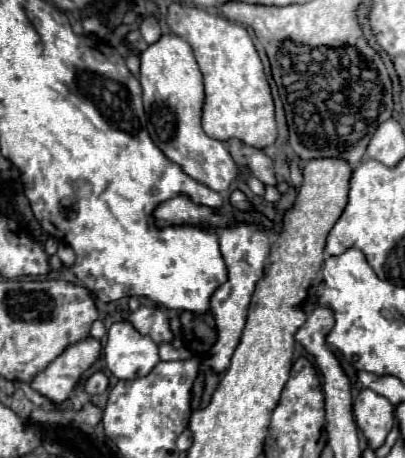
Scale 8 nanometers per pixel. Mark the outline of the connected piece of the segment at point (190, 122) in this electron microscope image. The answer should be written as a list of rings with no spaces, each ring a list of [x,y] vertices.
[[[166,33],[156,43],[148,45],[148,49],[140,53],[140,85],[150,139],[162,147],[160,151],[170,161],[178,163],[186,175],[214,191],[226,191],[236,177],[238,167],[226,145],[204,135],[200,127],[204,89],[192,47],[174,33]]]

